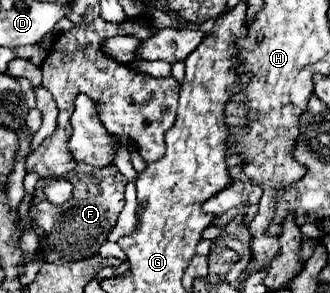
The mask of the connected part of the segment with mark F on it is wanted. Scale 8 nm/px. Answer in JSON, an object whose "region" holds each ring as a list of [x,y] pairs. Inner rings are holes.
{"region":[[[78,164],[72,172],[64,176],[72,182],[72,198],[60,206],[54,206],[44,196],[44,186],[38,184],[36,196],[30,206],[30,218],[36,218],[44,226],[44,236],[40,238],[42,260],[54,264],[66,264],[74,260],[84,260],[86,256],[96,256],[102,240],[108,240],[110,230],[118,222],[118,214],[124,208],[124,188],[128,180],[118,172],[116,166],[92,168],[90,164]]]}

